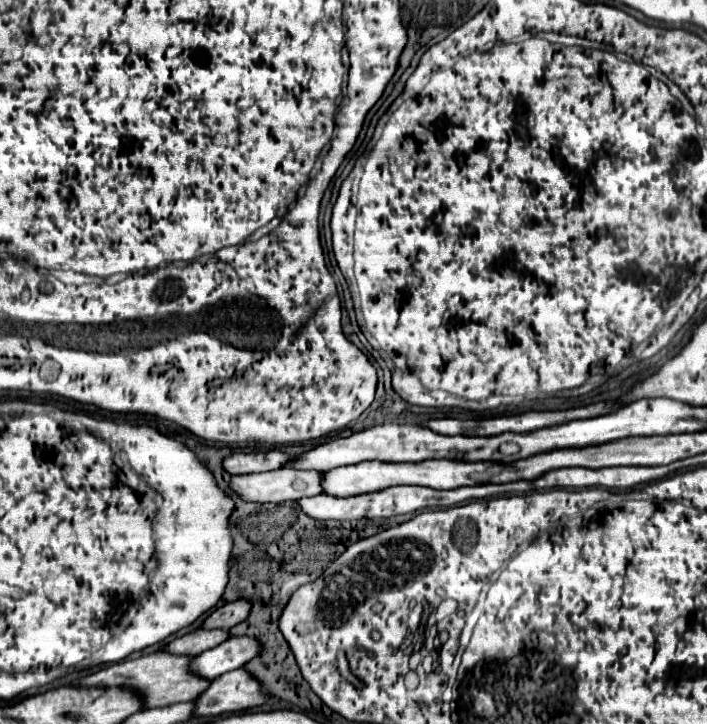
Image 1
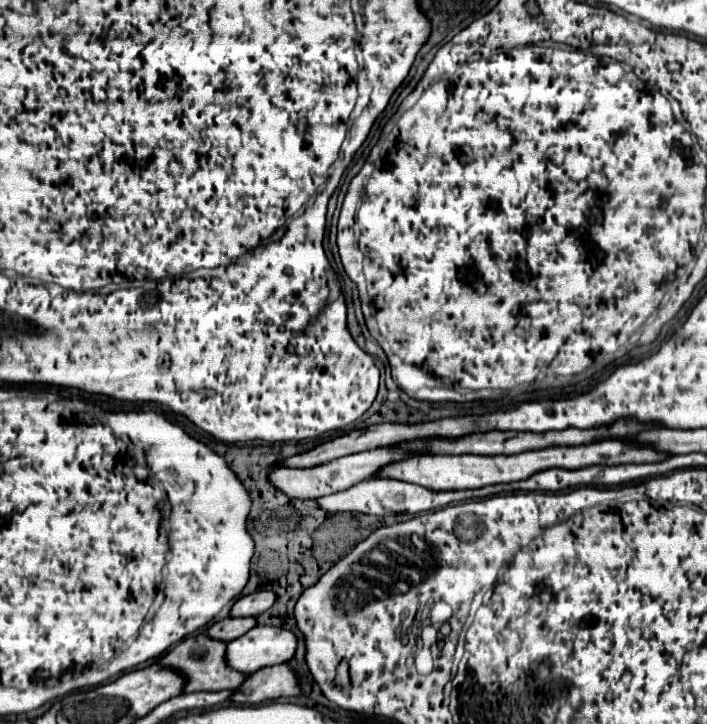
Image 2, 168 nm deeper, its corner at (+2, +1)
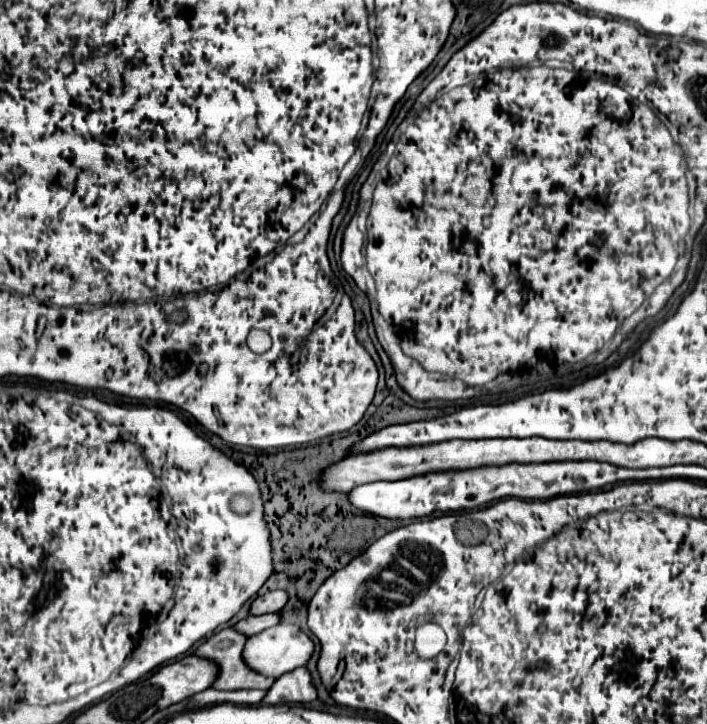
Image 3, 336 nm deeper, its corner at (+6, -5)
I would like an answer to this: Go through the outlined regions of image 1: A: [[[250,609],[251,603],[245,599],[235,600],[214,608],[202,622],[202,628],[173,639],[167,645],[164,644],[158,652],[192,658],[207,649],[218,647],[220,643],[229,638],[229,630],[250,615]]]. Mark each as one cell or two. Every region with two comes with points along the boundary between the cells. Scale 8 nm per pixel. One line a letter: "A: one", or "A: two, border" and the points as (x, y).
A: two, border (202, 628), (221, 628), (228, 631)

